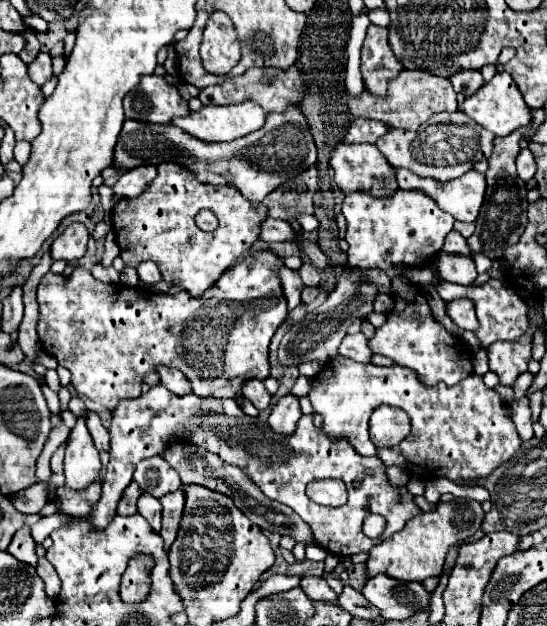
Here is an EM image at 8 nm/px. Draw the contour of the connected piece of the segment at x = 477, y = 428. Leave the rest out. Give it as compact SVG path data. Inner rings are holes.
M335 357L331 363L325 363L323 371L317 377L313 377L311 383L313 385L307 397L313 405L313 413L319 413L323 417L323 431L327 435L337 439L347 439L359 455L377 455L385 465L397 465L423 481L429 481L435 477L447 477L457 485L467 485L475 479L483 479L495 467L511 459L523 443L501 397L497 395L495 389L489 389L483 383L483 375L477 375L477 373L469 375L463 383L455 387L447 387L445 383L427 387L421 383L415 371L399 367L399 365L375 367L371 363L357 363L345 357ZM379 405L399 407L411 417L411 435L393 449L375 449L375 445L371 443L367 435L369 417Z

